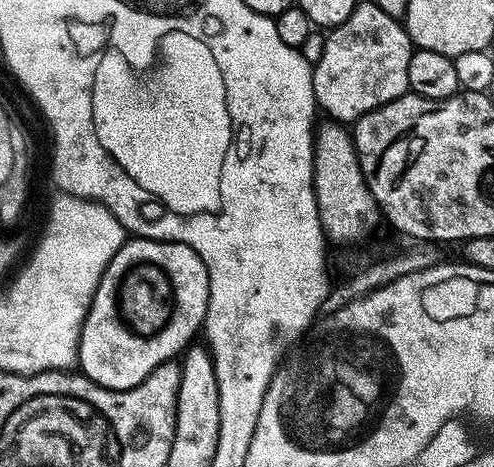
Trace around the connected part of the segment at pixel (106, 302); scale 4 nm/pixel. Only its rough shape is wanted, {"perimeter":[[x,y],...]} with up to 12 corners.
{"perimeter":[[128,238],[83,322],[82,374],[141,385],[200,334],[192,247]]}

